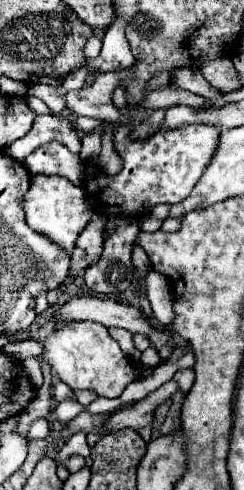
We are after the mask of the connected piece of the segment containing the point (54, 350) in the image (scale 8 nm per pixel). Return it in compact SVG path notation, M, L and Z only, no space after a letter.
M90 321L66 323L62 329L54 329L44 341L42 355L26 357L22 369L28 375L34 389L42 387L42 361L48 363L52 375L62 379L72 389L92 389L102 397L120 397L124 387L134 381L134 369L128 357L122 353L118 341L114 341L104 325Z

